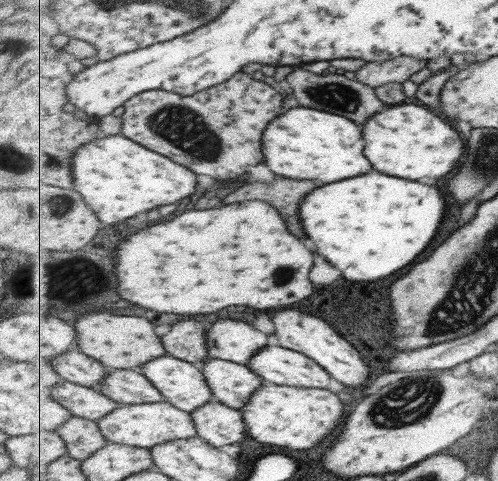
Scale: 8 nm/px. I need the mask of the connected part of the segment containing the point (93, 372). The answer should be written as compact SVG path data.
M78 348L69 349L49 361L64 380L91 388L97 388L105 382L105 377L110 372L110 368L100 360L87 356Z

